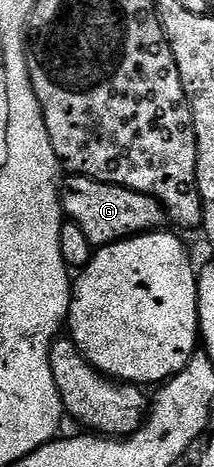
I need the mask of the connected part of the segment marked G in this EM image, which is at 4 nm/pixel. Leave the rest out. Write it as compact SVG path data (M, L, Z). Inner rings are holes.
M72 176L69 179L62 186L62 209L71 221L79 224L93 244L119 242L129 236L156 232L163 227L160 225L164 220L166 222L165 207L150 194L99 182L97 178L87 176Z

